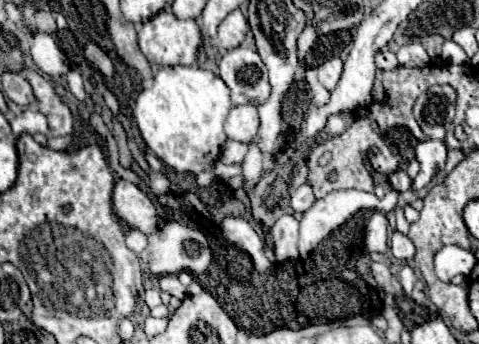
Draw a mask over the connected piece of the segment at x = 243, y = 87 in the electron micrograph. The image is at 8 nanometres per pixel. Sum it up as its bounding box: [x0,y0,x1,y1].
[220,47,270,105]

